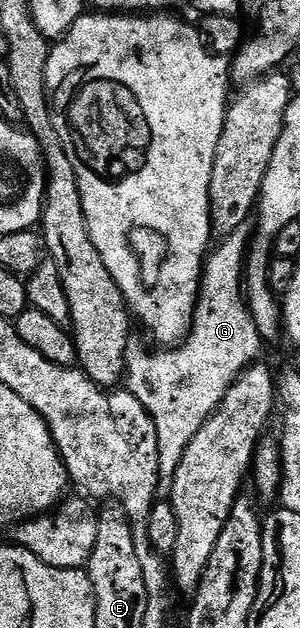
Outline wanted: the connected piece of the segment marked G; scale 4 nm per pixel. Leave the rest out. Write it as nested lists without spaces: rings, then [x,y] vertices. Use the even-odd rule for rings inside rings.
[[[242,226],[228,233],[222,239],[225,241],[208,253],[189,335],[172,350],[133,350],[125,358],[124,383],[155,422],[159,446],[158,477],[165,482],[172,481],[191,438],[199,434],[203,423],[201,412],[212,413],[233,384],[233,356],[257,356],[263,347],[243,291],[251,243],[251,232],[249,236],[247,229]]]

